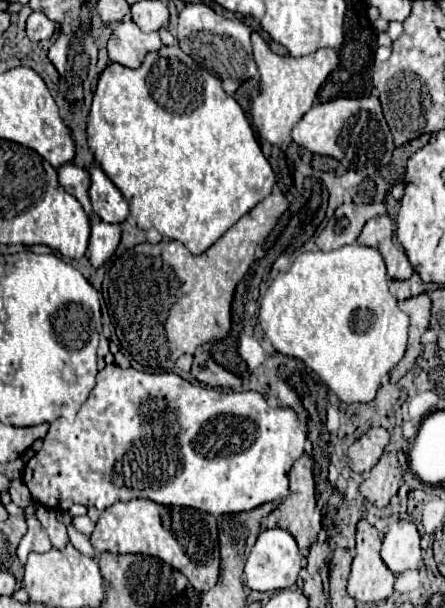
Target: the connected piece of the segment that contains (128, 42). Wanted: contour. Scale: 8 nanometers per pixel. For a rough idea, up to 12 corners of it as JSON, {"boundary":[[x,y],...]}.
{"boundary":[[124,19],[108,41],[112,61],[136,69],[160,51],[158,31]]}

